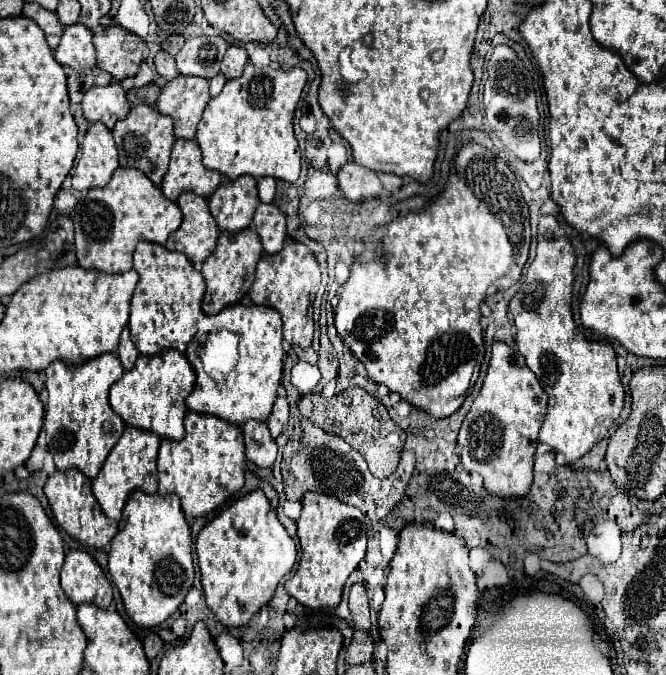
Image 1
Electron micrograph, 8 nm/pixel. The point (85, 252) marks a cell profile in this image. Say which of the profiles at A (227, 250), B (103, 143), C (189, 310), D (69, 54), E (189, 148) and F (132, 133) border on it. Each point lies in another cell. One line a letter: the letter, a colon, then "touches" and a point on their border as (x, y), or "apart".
A: apart
B: touches (103, 185)
C: touches (141, 241)
D: apart
E: touches (166, 197)
F: touches (143, 172)

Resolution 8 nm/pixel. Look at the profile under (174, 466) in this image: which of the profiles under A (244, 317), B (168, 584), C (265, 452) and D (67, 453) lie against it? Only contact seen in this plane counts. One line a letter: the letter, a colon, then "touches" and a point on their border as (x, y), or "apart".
A: touches (217, 416)
B: touches (179, 502)
C: touches (244, 444)
D: apart

